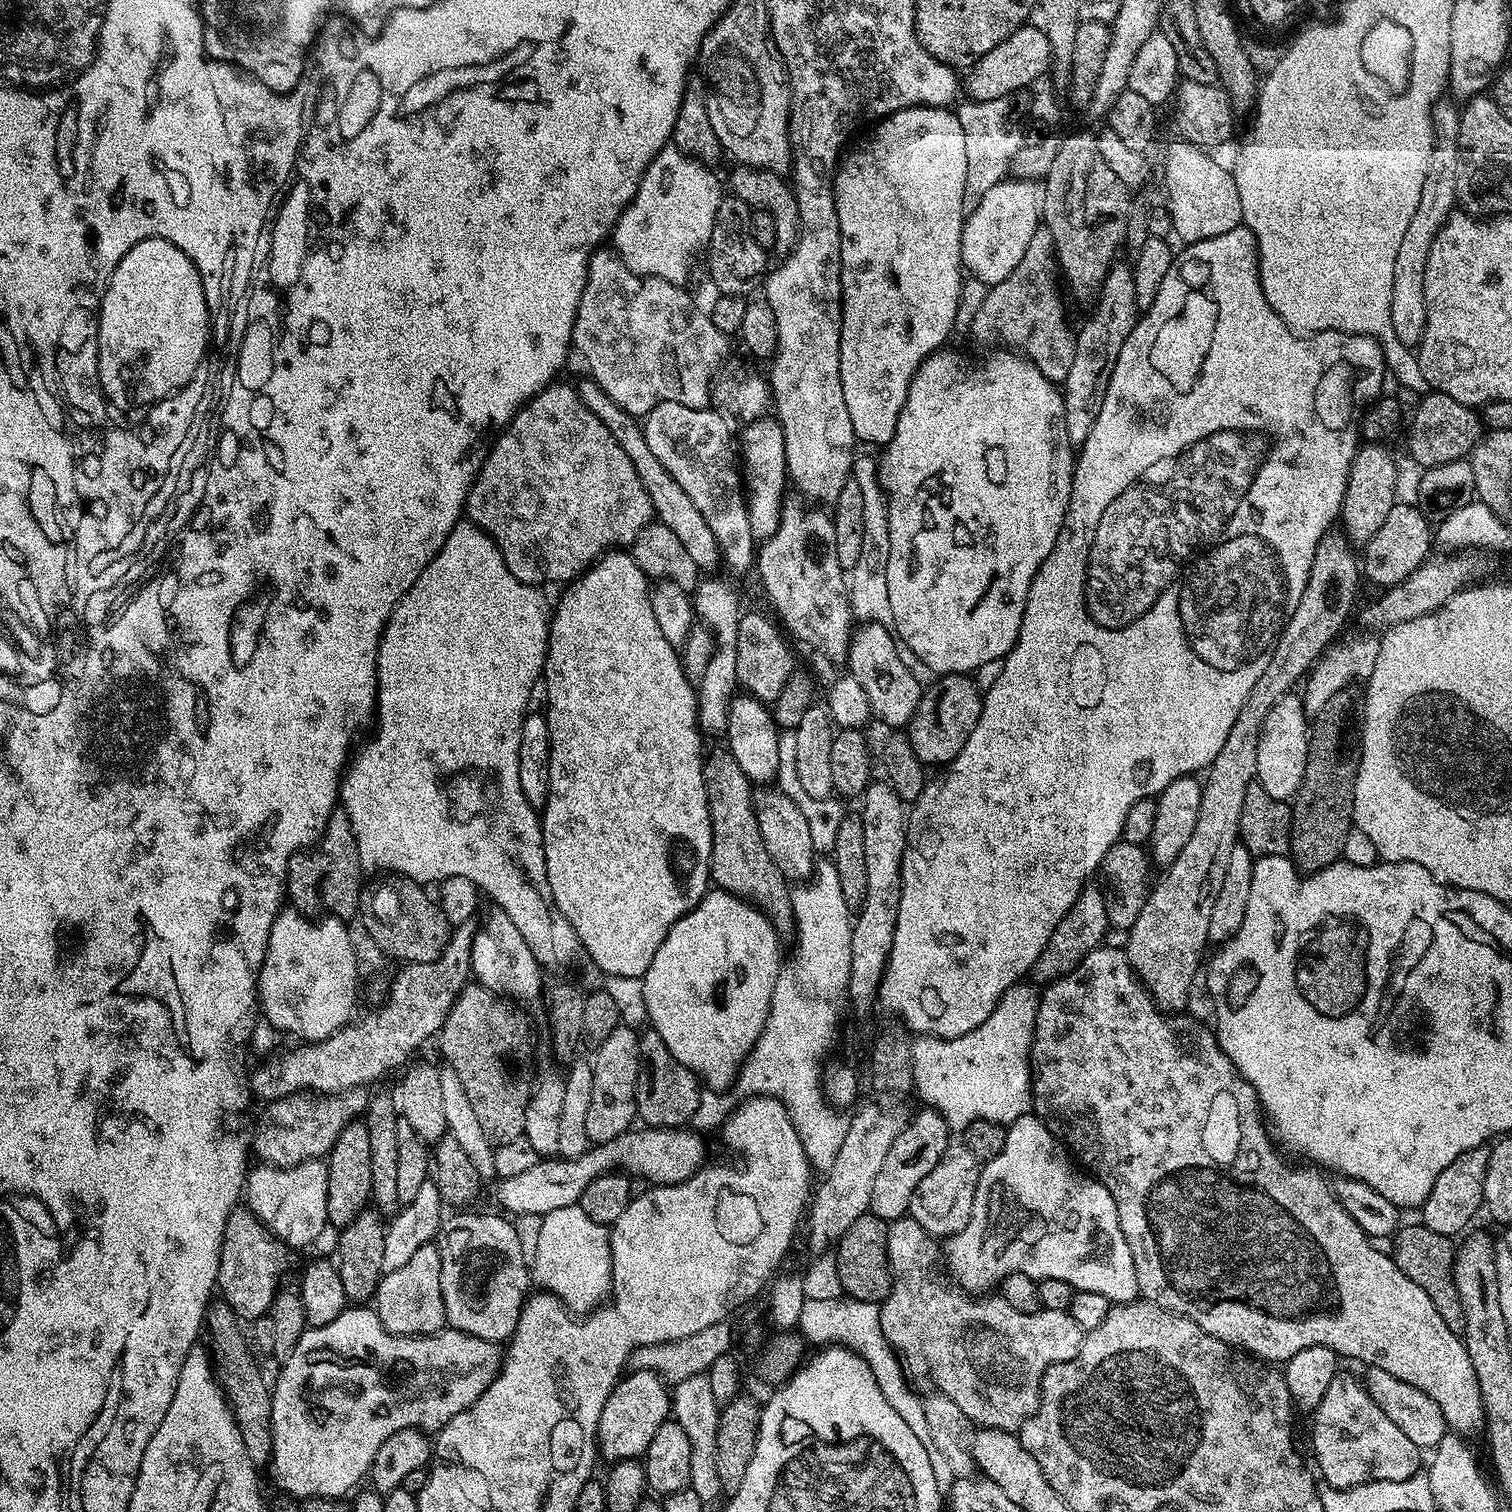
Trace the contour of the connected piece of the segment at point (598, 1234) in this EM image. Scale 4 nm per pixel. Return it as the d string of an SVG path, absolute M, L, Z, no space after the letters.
M579 1204L550 1210L539 1221L536 1257L530 1260L530 1276L541 1289L552 1292L564 1307L587 1314L609 1299L612 1291L612 1255L609 1225L594 1222Z

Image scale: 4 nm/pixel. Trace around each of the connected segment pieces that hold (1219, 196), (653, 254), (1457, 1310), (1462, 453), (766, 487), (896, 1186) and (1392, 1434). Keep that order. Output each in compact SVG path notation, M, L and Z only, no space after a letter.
M1176 138L1176 141L1164 152L1164 192L1168 195L1166 207L1172 219L1174 236L1184 240L1180 242L1214 238L1218 234L1226 234L1226 230L1241 227L1242 224L1238 190L1236 183L1232 180L1231 171L1227 167L1223 168L1208 152L1211 151L1183 138Z
M665 146L653 156L640 177L631 200L616 220L616 227L610 233L615 251L626 262L630 270L640 276L662 276L672 284L687 285L688 263L692 260L692 251L696 244L711 241L712 233L721 215L720 199L724 192L720 189L720 180L711 172L703 160L695 160L687 152L675 146Z
M1422 1222L1407 1224L1395 1233L1391 1241L1393 1244L1392 1248L1390 1247L1390 1255L1395 1260L1398 1270L1402 1270L1402 1274L1406 1274L1410 1282L1418 1282L1418 1286L1422 1286L1422 1290L1430 1294L1430 1302L1434 1302L1438 1314L1442 1314L1442 1322L1450 1326L1455 1336L1463 1337L1466 1330L1466 1310L1462 1308L1452 1273L1456 1261L1453 1237L1434 1234L1434 1230L1430 1230Z
M1435 390L1427 393L1412 412L1406 424L1408 452L1421 469L1442 466L1446 462L1465 459L1476 447L1482 435L1482 420L1475 407L1458 402Z
M757 418L747 421L743 427L740 436L738 432L738 456L742 461L742 484L748 502L748 525L753 541L763 542L778 526L780 510L786 499L784 483L787 485L790 480L786 466L784 427L775 418Z
M931 1106L923 1110L925 1112L918 1113L913 1120L909 1119L898 1138L894 1138L885 1160L882 1161L882 1170L878 1170L878 1178L874 1178L870 1211L883 1220L899 1220L907 1213L914 1190L918 1190L918 1182L922 1182L922 1178L926 1178L926 1174L930 1174L930 1170L938 1166L950 1143L950 1129L940 1111Z
M1336 1375L1330 1382L1330 1390L1322 1394L1322 1402L1313 1416L1316 1416L1312 1420L1315 1467L1324 1468L1324 1476L1331 1487L1348 1490L1348 1487L1368 1486L1378 1480L1398 1482L1421 1471L1422 1449L1414 1446L1414 1442L1410 1442L1410 1438L1382 1414L1359 1379Z

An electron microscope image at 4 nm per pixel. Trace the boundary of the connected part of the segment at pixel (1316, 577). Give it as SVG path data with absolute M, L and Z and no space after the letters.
M1330 530L1318 542L1314 562L1310 570L1310 578L1306 582L1306 590L1302 590L1302 598L1288 619L1288 625L1280 633L1272 651L1270 662L1266 662L1266 670L1262 670L1262 678L1254 682L1254 690L1246 694L1246 702L1242 702L1242 710L1238 718L1234 718L1234 726L1230 726L1230 734L1226 734L1226 742L1222 742L1222 750L1212 759L1203 777L1203 792L1201 794L1201 809L1198 810L1198 820L1195 823L1190 840L1186 842L1175 861L1168 865L1160 885L1149 891L1146 902L1142 906L1142 914L1134 922L1134 926L1127 929L1128 945L1126 951L1128 960L1137 976L1144 981L1155 999L1165 1009L1176 1010L1184 1000L1184 995L1192 988L1192 979L1196 971L1201 971L1200 955L1204 947L1209 947L1208 931L1210 930L1210 914L1214 914L1214 902L1222 890L1222 878L1226 878L1226 862L1230 862L1230 850L1238 846L1240 840L1240 819L1242 818L1242 801L1246 799L1246 790L1256 780L1258 766L1258 738L1262 734L1262 726L1266 722L1266 714L1284 696L1293 691L1292 688L1309 673L1308 667L1327 648L1328 643L1335 638L1343 628L1356 604L1356 595L1360 592L1362 583L1362 564L1358 556L1352 553L1353 545L1347 535L1340 530Z

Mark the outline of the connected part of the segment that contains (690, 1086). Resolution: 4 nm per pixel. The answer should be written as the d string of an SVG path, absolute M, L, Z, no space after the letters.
M655 1030L641 1031L640 1069L636 1087L636 1114L645 1125L653 1128L673 1128L684 1126L695 1117L702 1099L702 1084L696 1073L692 1072L662 1042Z

